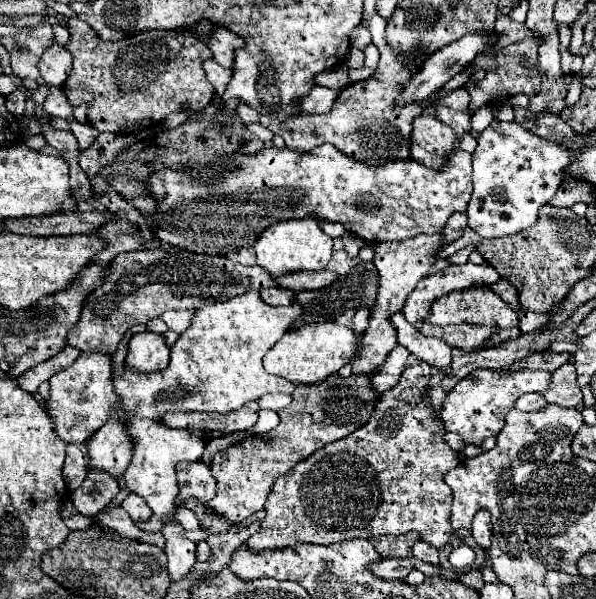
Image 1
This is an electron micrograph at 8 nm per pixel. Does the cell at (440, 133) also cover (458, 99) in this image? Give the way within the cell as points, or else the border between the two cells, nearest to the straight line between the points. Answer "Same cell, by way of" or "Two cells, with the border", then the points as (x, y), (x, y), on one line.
Two cells, with the border (431, 106), (434, 110), (434, 117), (445, 123), (450, 129), (453, 129), (457, 138), (462, 138), (466, 133), (470, 133)

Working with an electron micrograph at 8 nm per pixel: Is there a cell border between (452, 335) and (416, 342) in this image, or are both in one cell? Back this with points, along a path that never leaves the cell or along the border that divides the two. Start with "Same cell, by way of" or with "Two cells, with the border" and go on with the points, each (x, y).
Two cells, with the border (418, 327), (418, 329), (421, 331), (421, 334), (424, 334), (425, 336), (435, 337), (438, 338), (440, 341), (446, 342), (452, 348), (452, 350)

